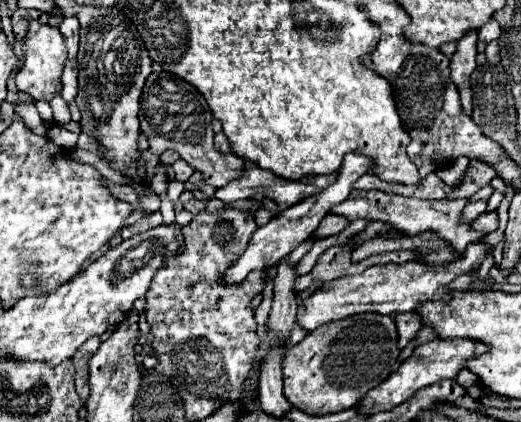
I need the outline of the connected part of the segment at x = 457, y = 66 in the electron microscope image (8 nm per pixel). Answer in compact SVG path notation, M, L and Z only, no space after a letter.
M476 30L468 32L460 42L456 54L450 58L450 70L452 70L452 82L456 84L462 100L462 110L472 116L472 88L470 88L470 74L476 68L476 42L478 34Z

